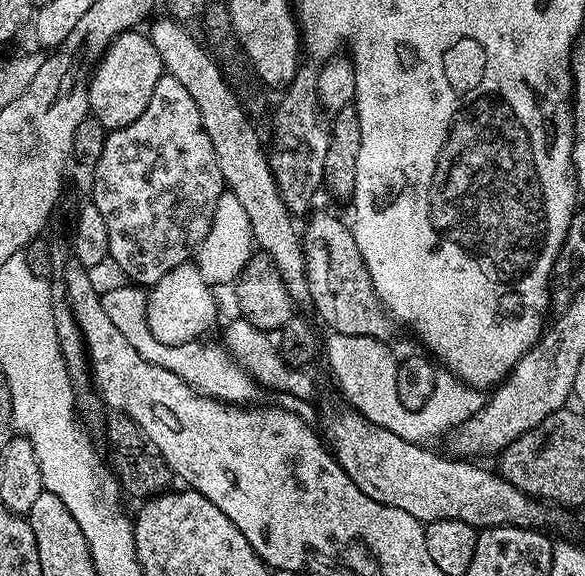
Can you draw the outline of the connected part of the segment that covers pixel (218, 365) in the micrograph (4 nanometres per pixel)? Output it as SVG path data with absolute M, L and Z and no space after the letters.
M125 283L114 291L108 291L100 295L102 299L102 311L104 317L118 327L119 333L146 359L146 363L154 363L158 367L166 367L166 371L174 371L178 379L182 379L192 389L196 389L205 397L214 397L217 401L223 401L230 405L247 406L258 394L258 386L252 376L245 369L236 364L223 344L204 345L203 340L182 343L181 345L167 345L158 343L154 335L150 335L150 323L146 319L146 307L148 306L147 292L141 286L133 283Z

